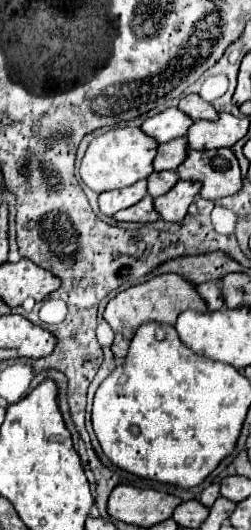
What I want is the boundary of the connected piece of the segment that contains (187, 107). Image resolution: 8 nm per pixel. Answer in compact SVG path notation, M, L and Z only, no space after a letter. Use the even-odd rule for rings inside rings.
M187 95L179 101L179 109L183 113L187 113L193 121L197 119L207 119L207 121L217 121L219 113L215 111L215 107L207 101L203 101L199 95Z

